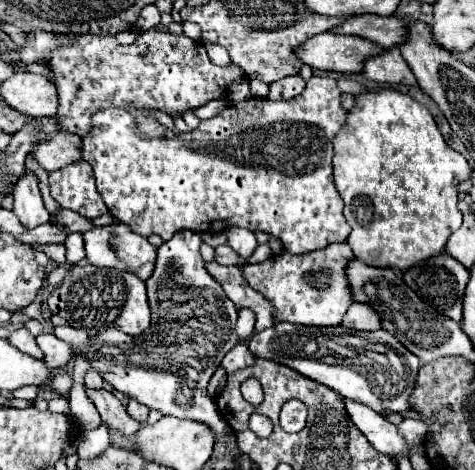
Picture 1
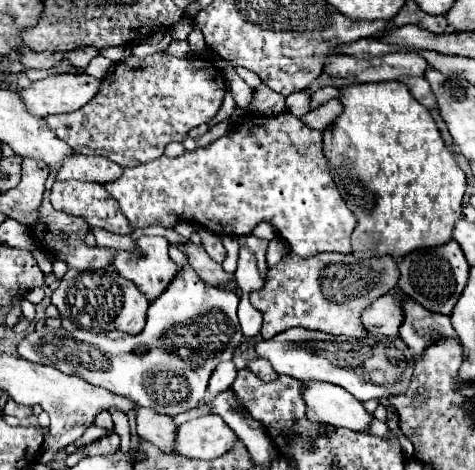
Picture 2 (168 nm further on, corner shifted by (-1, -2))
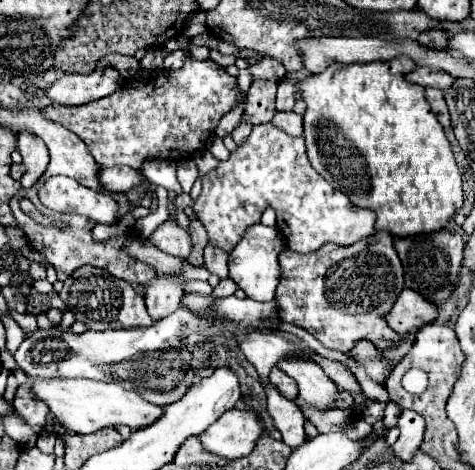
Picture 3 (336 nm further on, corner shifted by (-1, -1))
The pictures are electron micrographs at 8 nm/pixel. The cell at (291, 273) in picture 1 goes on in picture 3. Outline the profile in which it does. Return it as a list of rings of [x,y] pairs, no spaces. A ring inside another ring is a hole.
[[[374,233],[372,237],[360,239],[354,245],[342,247],[328,243],[314,253],[302,255],[292,249],[284,249],[278,257],[280,261],[280,283],[276,287],[276,305],[278,305],[278,319],[282,323],[294,323],[314,335],[324,347],[336,351],[350,351],[356,341],[368,339],[380,349],[394,347],[402,337],[398,337],[384,321],[384,315],[394,305],[396,297],[404,289],[404,275],[402,265],[394,249],[394,239],[390,233]]]

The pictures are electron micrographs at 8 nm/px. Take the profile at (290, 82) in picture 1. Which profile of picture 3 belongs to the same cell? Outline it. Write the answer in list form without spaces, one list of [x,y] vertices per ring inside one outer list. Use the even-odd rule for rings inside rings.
[[[258,79],[252,81],[248,97],[246,97],[246,109],[244,119],[252,125],[270,123],[276,115],[276,81],[274,79]]]

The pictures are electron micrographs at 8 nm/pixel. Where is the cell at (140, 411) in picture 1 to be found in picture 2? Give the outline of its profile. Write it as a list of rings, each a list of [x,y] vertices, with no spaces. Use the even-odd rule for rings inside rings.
[[[148,408],[136,410],[136,424],[138,424],[138,436],[158,446],[164,454],[174,454],[176,450],[176,430],[178,426],[170,416],[156,414]]]

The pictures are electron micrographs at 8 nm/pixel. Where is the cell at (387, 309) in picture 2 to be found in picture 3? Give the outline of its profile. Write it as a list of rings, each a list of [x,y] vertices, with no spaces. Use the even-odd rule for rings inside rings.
[[[404,289],[392,309],[386,315],[386,323],[400,335],[406,337],[408,333],[424,327],[426,323],[432,323],[436,319],[438,311],[434,305],[430,305],[422,295],[418,295],[412,289]]]

